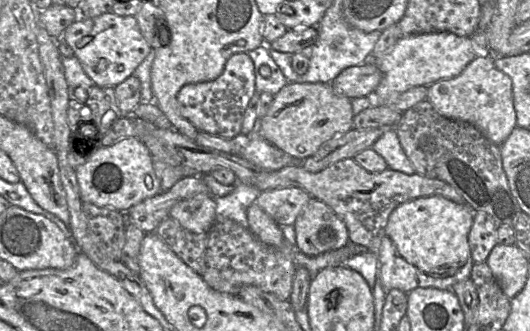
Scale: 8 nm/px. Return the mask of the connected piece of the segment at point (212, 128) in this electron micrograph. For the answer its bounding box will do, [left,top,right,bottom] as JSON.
[177,53,255,139]

